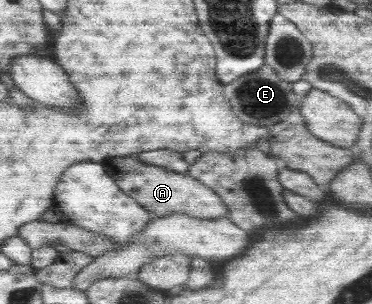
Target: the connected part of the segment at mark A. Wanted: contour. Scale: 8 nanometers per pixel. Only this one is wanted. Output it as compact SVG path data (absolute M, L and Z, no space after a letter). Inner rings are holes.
M131 156L105 159L103 166L118 188L144 206L154 218L171 216L173 213L187 214L191 218L201 218L201 220L229 218L221 197L187 174L171 172L159 166L147 166Z

